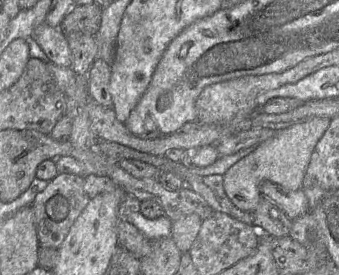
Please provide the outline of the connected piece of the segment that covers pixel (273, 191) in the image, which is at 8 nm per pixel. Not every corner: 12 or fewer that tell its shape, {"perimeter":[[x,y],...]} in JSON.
{"perimeter":[[271,181],[260,192],[290,220],[310,211],[302,188],[285,190]]}

